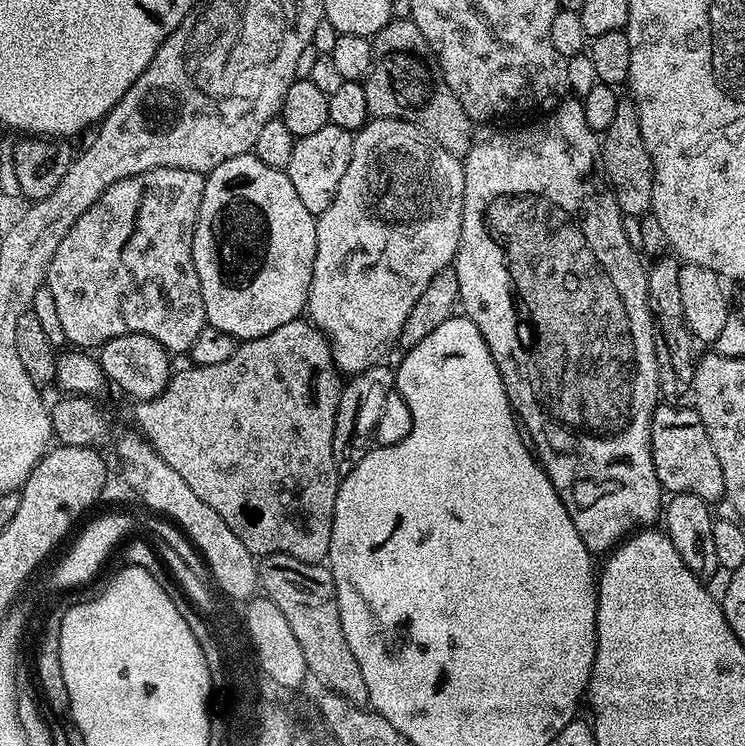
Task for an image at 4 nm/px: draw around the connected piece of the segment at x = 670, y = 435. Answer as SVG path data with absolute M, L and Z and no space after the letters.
M676 402L657 403L652 415L650 450L654 458L654 474L658 474L658 482L665 493L685 492L709 502L719 501L724 496L724 479L722 466L718 466L718 454L714 454L710 446L710 438L702 426L702 418L697 414L695 407L679 408L678 405Z

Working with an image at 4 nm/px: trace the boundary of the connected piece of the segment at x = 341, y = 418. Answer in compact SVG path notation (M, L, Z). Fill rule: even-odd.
M381 362L373 366L372 368L367 368L366 370L362 370L361 372L355 373L351 377L352 380L343 385L340 389L340 401L338 402L338 410L336 411L336 421L334 422L334 462L336 463L336 468L338 471L340 471L341 474L349 472L350 470L354 470L354 466L358 466L358 462L362 462L362 458L367 454L367 452L373 447L374 441L372 441L372 435L376 432L376 427L380 424L380 419L384 416L384 407L388 404L388 395L392 392L392 387L396 386L398 384L395 371L390 367L387 368L387 363Z

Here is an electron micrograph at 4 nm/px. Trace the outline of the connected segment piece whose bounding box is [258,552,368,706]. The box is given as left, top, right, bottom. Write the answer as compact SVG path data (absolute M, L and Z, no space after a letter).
M270 554L258 564L258 580L263 595L282 610L294 638L302 646L302 658L306 658L309 677L321 684L321 689L338 694L350 702L364 706L368 704L366 681L362 679L362 670L358 661L346 643L346 634L342 634L342 618L338 618L338 598L334 590L332 572L323 563L302 562L286 554Z

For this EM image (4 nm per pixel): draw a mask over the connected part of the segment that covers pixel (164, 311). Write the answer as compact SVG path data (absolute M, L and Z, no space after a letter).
M155 168L122 178L109 186L98 202L70 226L66 238L54 250L46 281L50 294L54 294L54 306L69 345L96 350L120 335L141 332L156 339L169 353L191 353L194 338L202 334L206 323L192 253L205 179L205 173L181 168Z

